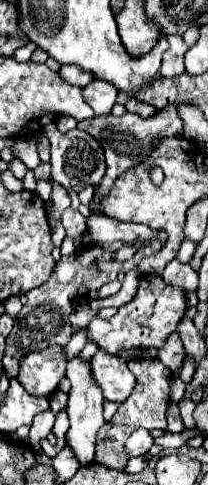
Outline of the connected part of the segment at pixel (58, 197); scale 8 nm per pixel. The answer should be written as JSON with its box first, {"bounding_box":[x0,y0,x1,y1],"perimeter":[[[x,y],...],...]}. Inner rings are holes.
{"bounding_box":[49,180,71,222],"perimeter":[[[51,180],[51,184],[53,184],[53,192],[51,192],[53,206],[51,206],[51,212],[49,212],[49,220],[57,220],[57,222],[59,222],[63,210],[71,206],[71,198],[69,198],[67,190],[65,190],[61,184],[57,184],[57,182],[53,182],[53,180]]]}

